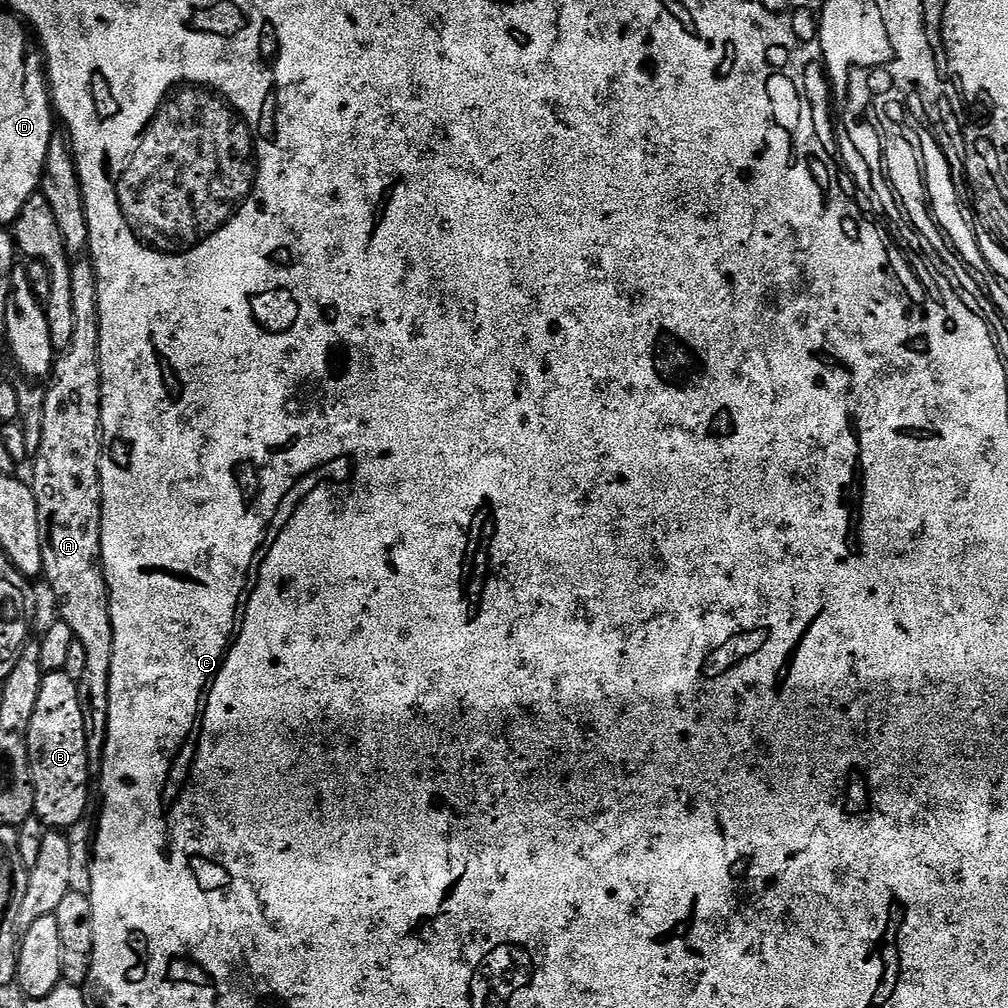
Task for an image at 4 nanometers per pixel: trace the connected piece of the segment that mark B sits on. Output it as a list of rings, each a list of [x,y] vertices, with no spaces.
[[[61,670],[47,673],[42,682],[42,690],[38,690],[38,706],[34,706],[34,718],[30,718],[28,731],[28,753],[32,767],[32,785],[36,799],[35,815],[48,830],[69,830],[84,816],[88,808],[88,739],[82,718],[82,702],[80,686],[69,678],[68,673]]]

